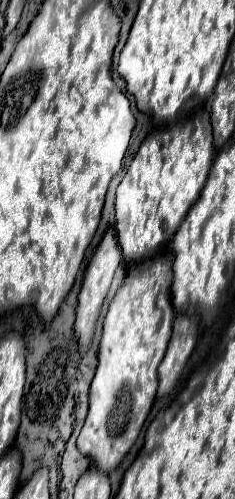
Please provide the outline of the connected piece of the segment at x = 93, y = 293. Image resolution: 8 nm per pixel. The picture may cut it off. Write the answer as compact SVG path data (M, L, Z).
M110 228L102 242L98 244L98 248L94 250L88 266L86 266L86 272L84 272L84 280L82 280L82 290L78 294L78 310L76 310L76 322L74 322L74 330L78 332L78 340L82 344L82 348L86 350L90 340L92 340L92 334L94 334L94 326L96 326L96 320L98 320L98 314L100 314L100 308L102 308L102 302L106 298L106 292L112 284L112 278L114 278L114 272L116 268L122 264L122 254L120 254L120 248L118 248L118 242L116 242L116 232L114 228Z

